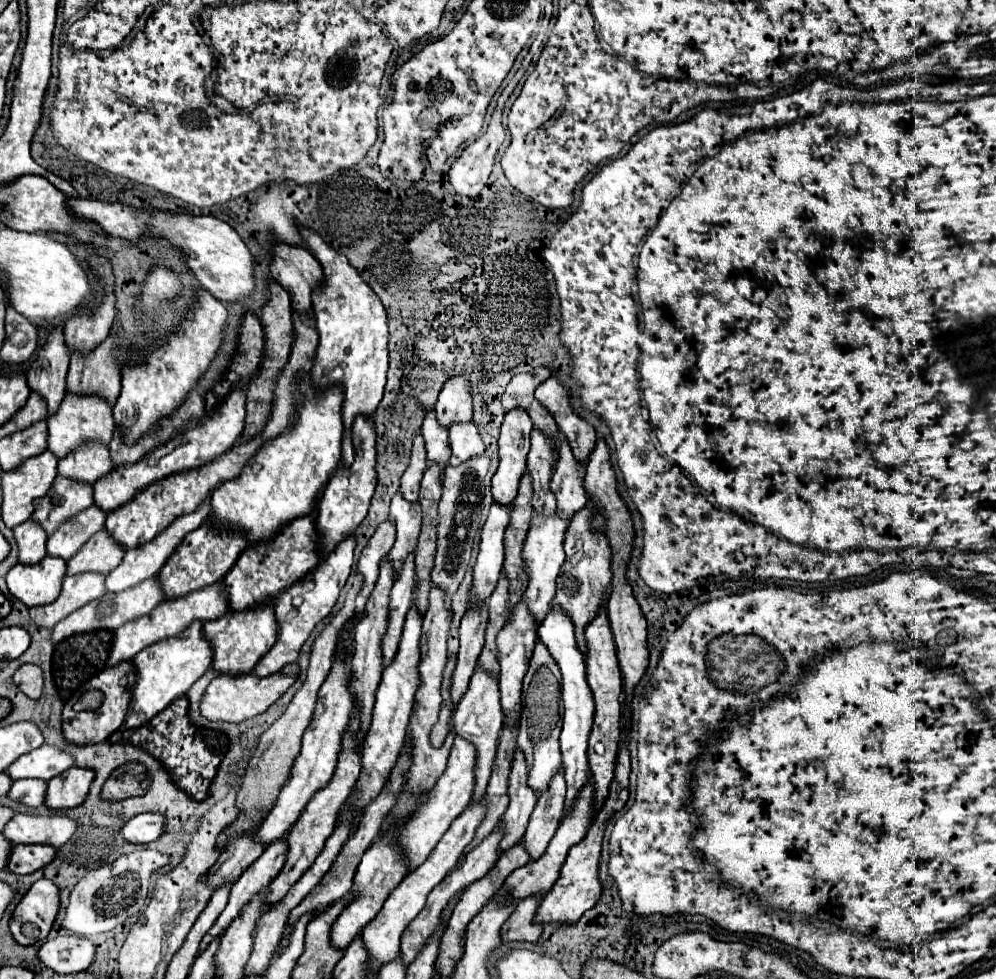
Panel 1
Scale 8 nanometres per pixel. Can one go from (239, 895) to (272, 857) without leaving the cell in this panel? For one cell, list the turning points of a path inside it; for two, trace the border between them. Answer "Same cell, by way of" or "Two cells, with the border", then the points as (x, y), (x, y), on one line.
Same cell, by way of (253, 876)

